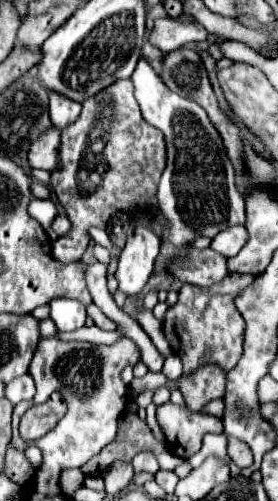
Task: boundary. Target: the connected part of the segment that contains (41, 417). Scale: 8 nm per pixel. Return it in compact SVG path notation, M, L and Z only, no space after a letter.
M54 392L44 404L30 406L20 420L20 436L26 440L42 438L62 418L64 408L66 408L66 402L64 402L62 394L58 394L58 392Z

